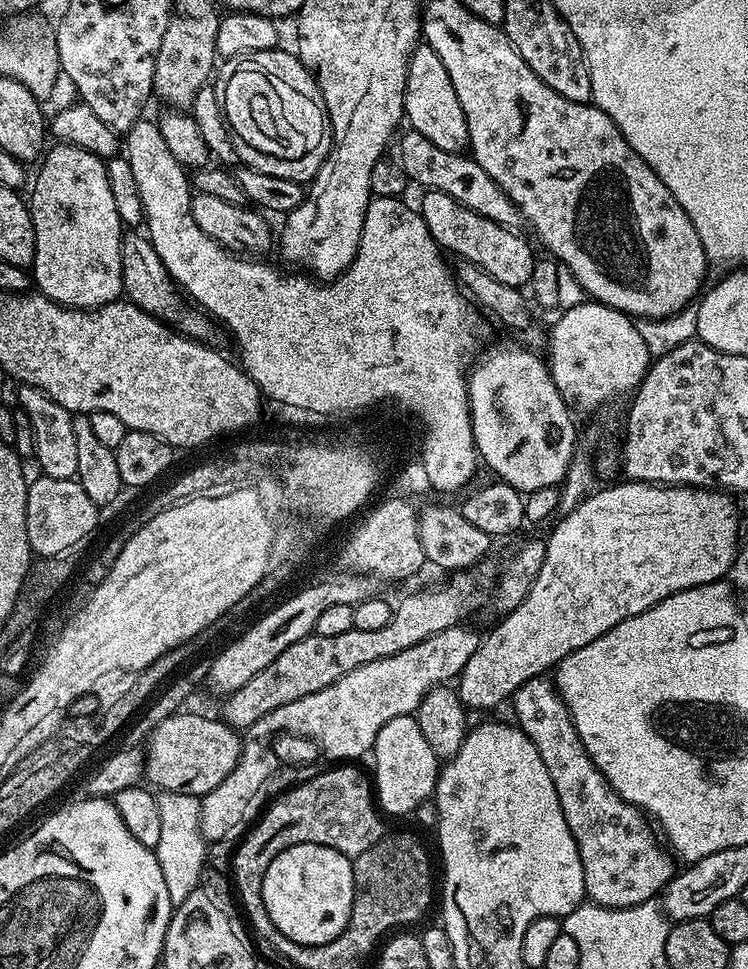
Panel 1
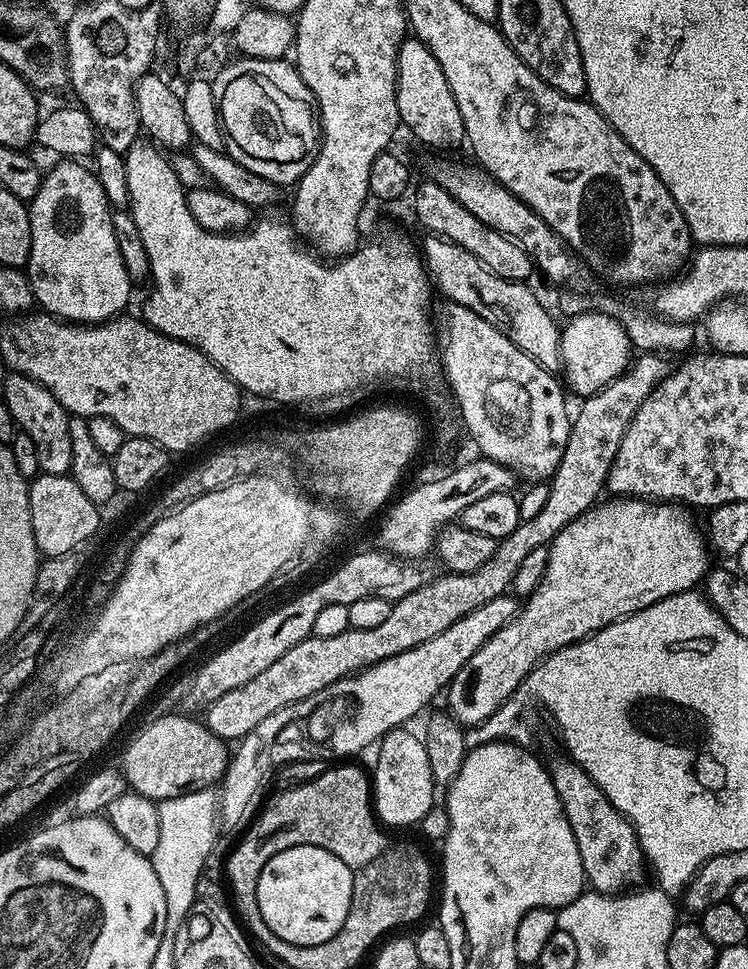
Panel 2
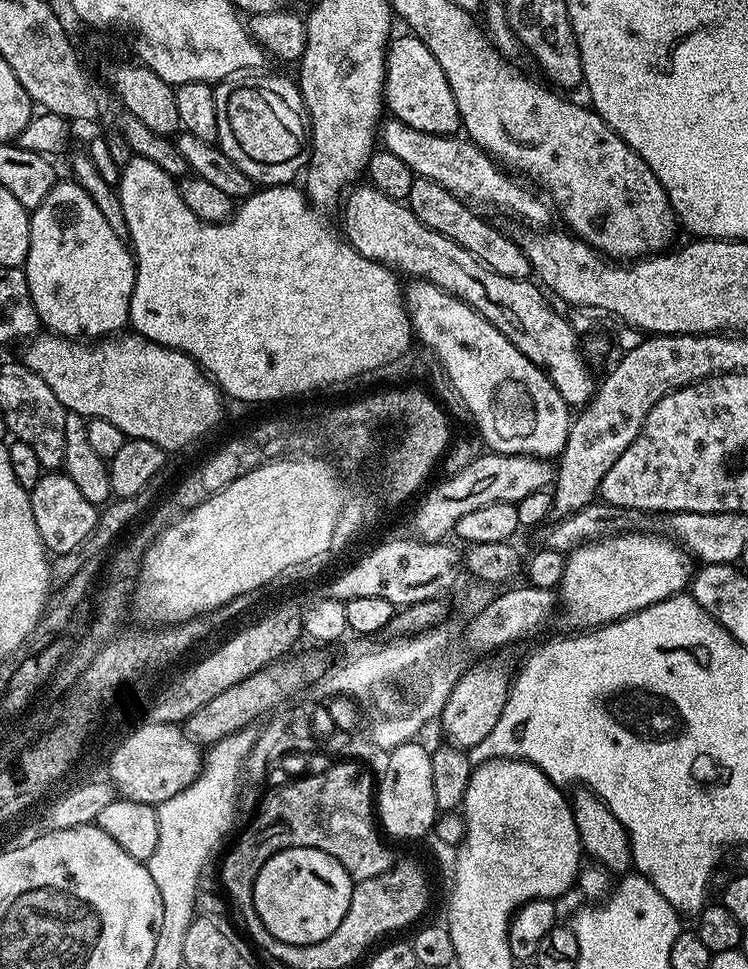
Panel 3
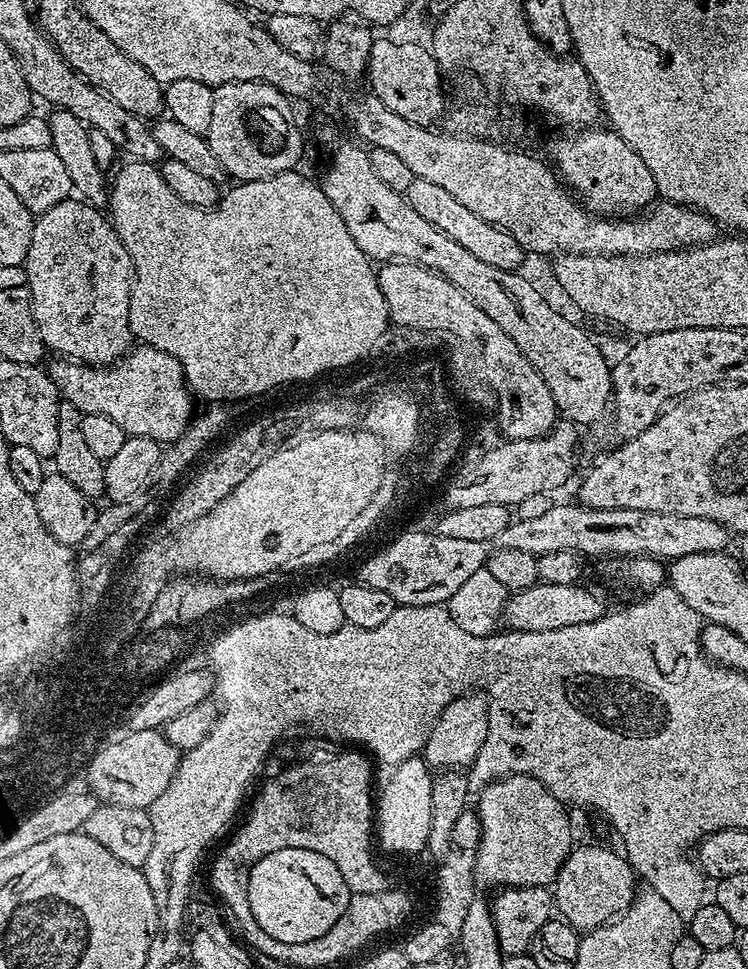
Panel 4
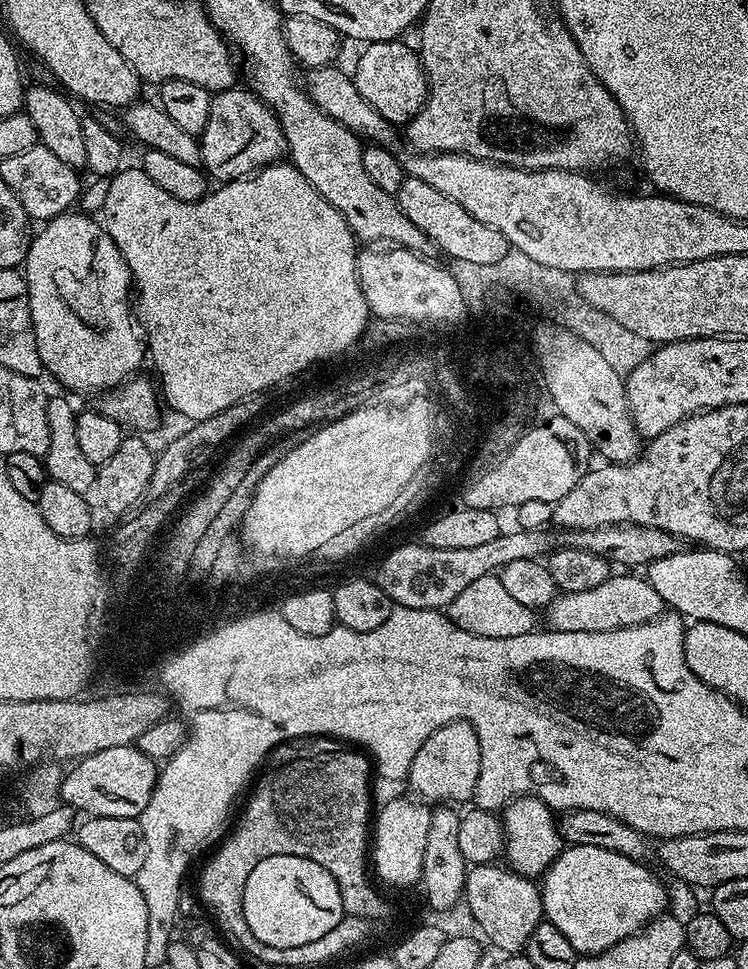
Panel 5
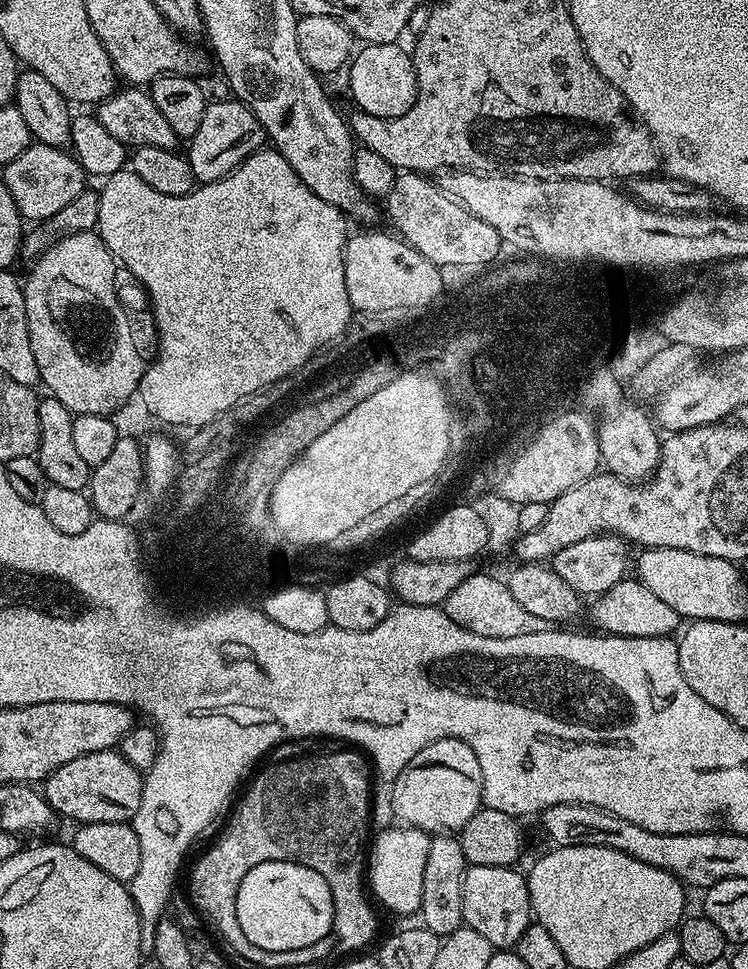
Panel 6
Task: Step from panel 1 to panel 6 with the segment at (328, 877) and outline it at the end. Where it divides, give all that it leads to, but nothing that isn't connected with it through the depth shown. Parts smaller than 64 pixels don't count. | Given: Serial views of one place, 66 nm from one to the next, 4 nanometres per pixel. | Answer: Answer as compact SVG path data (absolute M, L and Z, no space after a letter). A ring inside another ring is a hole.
M262 862L249 870L238 886L236 921L242 934L246 934L254 946L262 946L262 950L302 950L306 946L314 946L314 942L329 939L334 922L334 898L326 878L322 878L318 870L310 870L310 866L302 866L298 862Z

